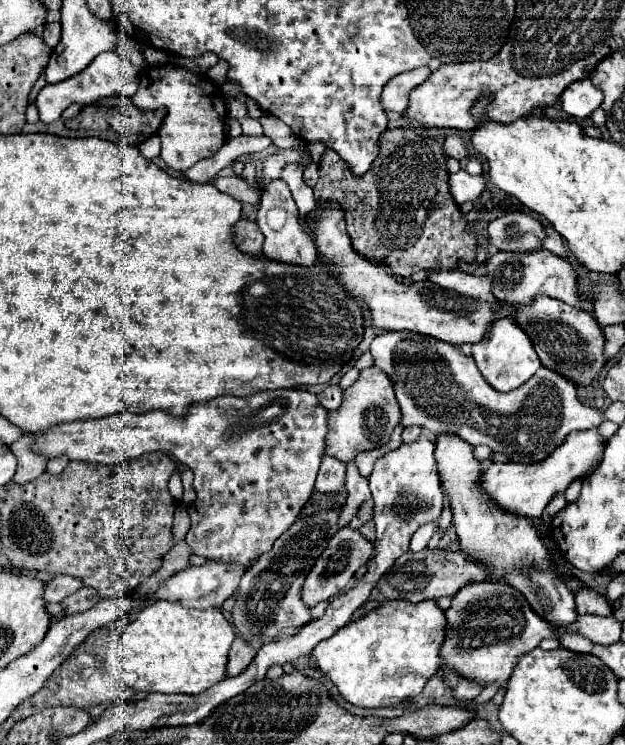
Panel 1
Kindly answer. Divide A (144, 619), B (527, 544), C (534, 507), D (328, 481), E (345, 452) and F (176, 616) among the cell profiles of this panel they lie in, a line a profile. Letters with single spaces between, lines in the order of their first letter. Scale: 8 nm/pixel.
A F
B
C
D
E

